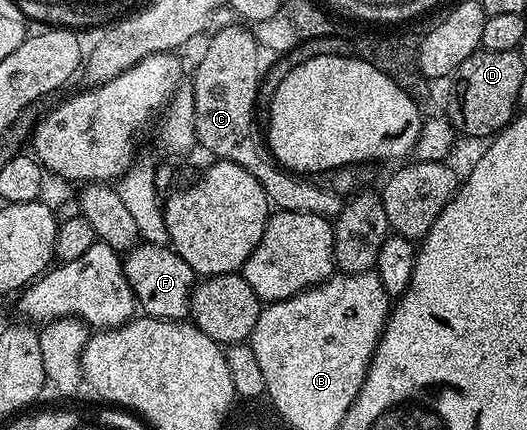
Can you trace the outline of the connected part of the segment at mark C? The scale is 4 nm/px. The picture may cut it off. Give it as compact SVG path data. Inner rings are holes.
M246 25L223 26L207 42L195 66L195 137L216 159L245 168L265 188L272 207L289 212L320 214L331 220L343 209L344 199L318 186L318 181L283 169L267 146L267 139L255 127L255 101L261 90L261 47Z

